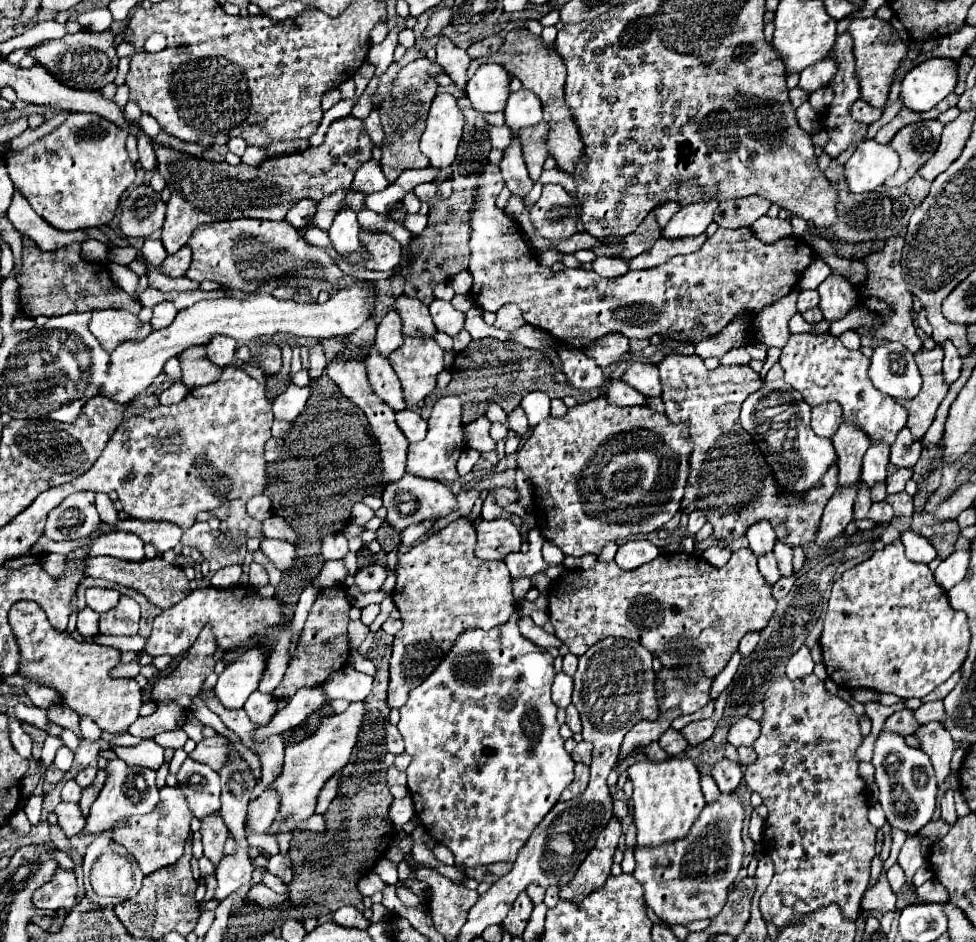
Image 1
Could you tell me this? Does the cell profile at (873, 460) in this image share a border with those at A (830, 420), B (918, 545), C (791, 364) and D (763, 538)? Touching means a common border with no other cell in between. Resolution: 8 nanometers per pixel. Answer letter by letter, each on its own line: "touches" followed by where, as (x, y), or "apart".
A: apart
B: apart
C: touches (882, 441)
D: apart

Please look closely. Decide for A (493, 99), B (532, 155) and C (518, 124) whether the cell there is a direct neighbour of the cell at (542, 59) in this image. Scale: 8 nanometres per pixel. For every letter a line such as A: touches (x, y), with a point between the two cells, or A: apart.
A: touches (499, 64)
B: touches (547, 135)
C: touches (539, 100)

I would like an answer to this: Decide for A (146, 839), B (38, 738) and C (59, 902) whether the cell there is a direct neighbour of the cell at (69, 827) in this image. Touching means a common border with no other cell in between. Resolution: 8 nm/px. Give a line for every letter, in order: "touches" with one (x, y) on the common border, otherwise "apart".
A: apart
B: apart
C: apart

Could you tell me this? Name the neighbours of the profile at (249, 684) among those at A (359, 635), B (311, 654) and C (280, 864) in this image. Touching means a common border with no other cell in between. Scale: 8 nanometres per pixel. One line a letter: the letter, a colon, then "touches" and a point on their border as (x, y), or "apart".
A: apart
B: apart
C: apart

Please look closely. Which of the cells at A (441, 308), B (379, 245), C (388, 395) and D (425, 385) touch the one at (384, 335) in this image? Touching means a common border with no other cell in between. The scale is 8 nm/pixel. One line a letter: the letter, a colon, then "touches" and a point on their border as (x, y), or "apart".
A: apart
B: apart
C: touches (379, 353)
D: touches (397, 347)

